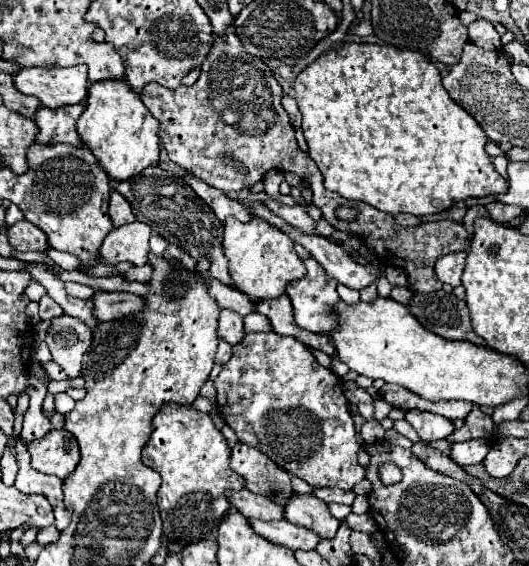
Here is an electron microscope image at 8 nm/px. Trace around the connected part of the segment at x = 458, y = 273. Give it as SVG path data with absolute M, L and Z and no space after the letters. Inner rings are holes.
M450 253L450 255L444 255L436 261L436 277L442 281L442 283L448 283L452 287L458 287L460 285L460 277L462 277L462 269L464 269L464 259L466 259L466 253Z

